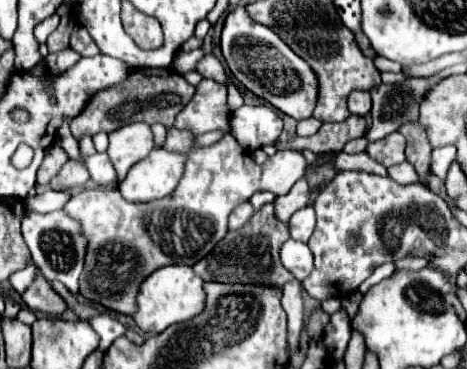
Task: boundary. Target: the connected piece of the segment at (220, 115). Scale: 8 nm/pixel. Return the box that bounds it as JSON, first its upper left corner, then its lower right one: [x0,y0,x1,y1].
[175,78,231,136]

